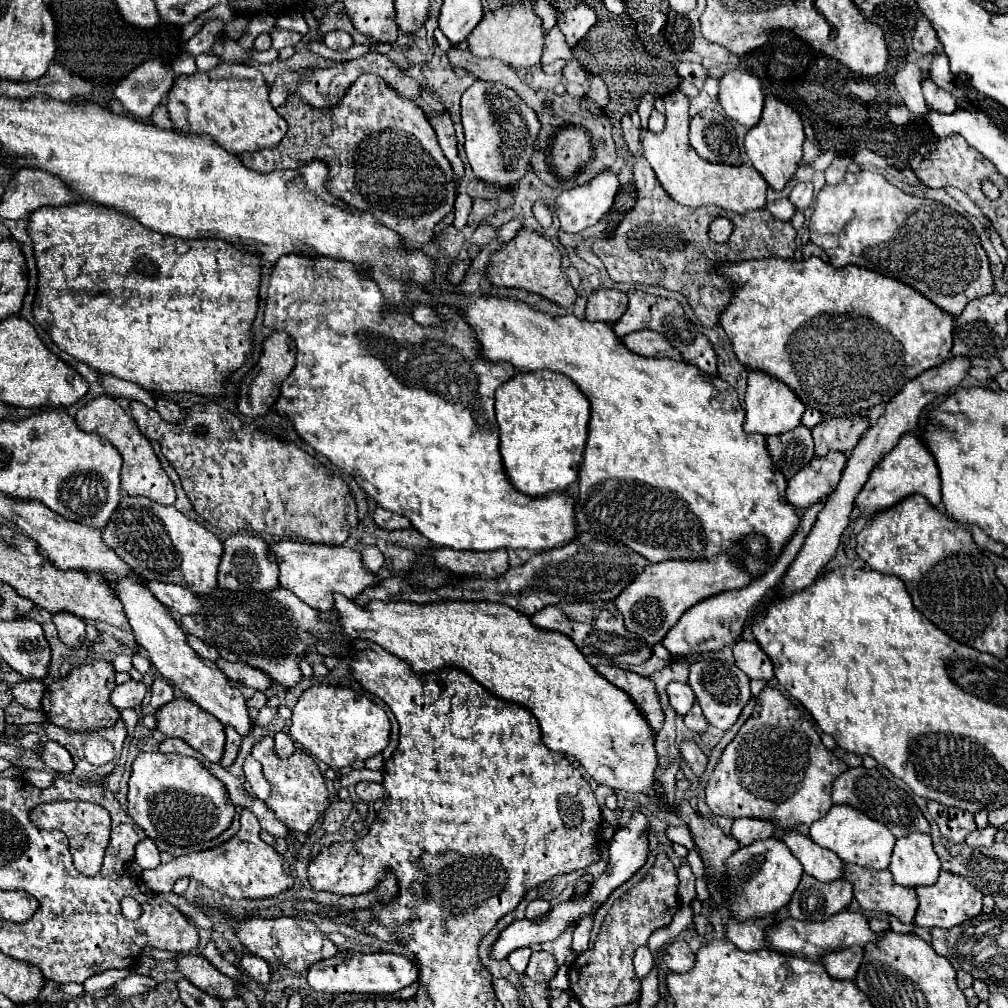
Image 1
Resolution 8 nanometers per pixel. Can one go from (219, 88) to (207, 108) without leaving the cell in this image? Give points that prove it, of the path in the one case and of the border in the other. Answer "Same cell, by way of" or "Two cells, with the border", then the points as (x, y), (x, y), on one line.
Same cell, by way of (213, 98)

